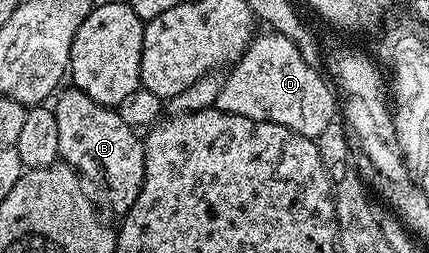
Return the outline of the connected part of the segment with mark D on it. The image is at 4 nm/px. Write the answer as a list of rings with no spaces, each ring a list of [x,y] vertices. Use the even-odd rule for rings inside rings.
[[[256,34],[245,53],[226,72],[215,106],[220,111],[285,125],[305,137],[315,139],[337,115],[337,96],[332,84],[316,68],[305,63],[301,53],[284,35]]]

